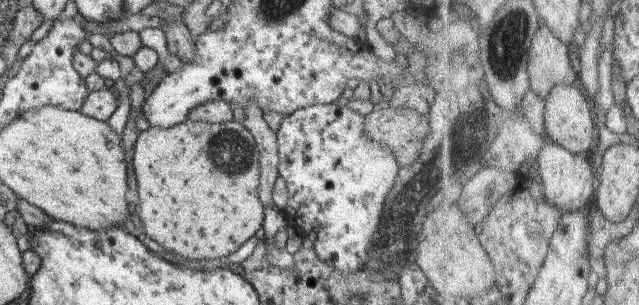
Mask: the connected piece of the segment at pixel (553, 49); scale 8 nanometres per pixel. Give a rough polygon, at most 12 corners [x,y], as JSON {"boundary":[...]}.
{"boundary":[[547,25],[535,36],[532,90],[547,100],[579,80],[571,48]]}

